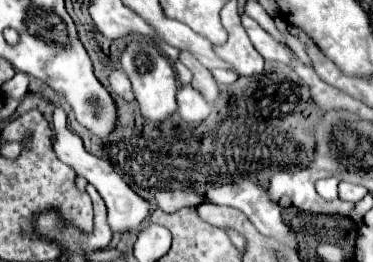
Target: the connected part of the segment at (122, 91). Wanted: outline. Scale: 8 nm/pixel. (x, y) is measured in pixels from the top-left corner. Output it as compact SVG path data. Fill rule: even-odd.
M115 70L115 72L109 74L109 90L115 92L115 94L119 94L127 102L135 100L133 92L131 92L131 86L129 86L129 80L125 78L123 70Z

